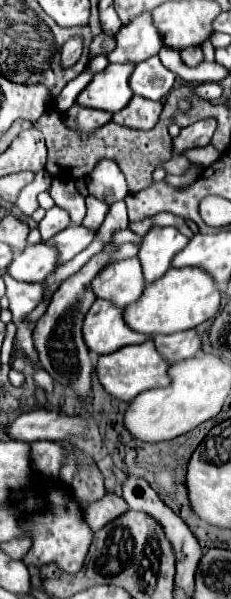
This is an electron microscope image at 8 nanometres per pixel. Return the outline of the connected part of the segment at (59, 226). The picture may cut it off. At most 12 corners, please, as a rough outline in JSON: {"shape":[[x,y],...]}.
{"shape":[[54,206],[40,220],[42,240],[70,226],[66,210]]}

